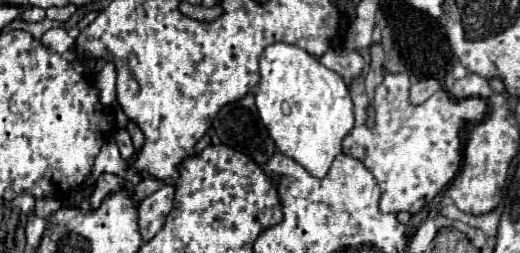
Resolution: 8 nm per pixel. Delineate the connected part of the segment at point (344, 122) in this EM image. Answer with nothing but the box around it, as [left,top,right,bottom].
[255,42,353,178]

